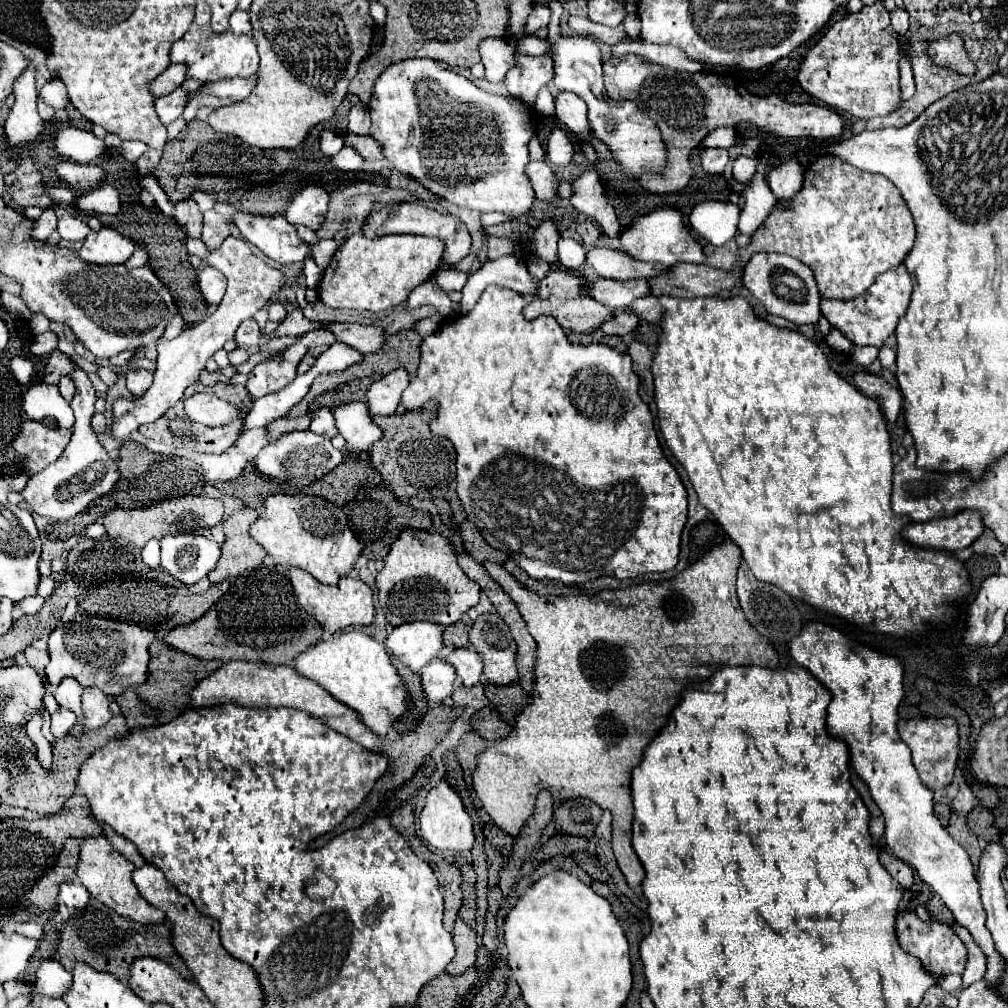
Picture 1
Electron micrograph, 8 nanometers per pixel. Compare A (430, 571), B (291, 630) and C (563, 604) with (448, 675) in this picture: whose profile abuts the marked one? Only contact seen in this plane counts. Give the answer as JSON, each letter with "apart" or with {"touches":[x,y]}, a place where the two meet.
{"A":"apart","B":"apart","C":"apart"}

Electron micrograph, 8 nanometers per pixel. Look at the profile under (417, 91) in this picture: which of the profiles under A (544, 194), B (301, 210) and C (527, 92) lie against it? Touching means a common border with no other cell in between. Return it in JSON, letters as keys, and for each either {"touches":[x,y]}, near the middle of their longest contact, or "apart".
{"A":{"touches":[530,180]},"B":"apart","C":{"touches":[521,100]}}

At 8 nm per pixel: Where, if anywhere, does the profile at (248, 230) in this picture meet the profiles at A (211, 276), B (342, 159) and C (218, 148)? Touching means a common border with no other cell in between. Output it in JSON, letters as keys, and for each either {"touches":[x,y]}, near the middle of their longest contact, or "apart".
{"A":"apart","B":"apart","C":{"touches":[260,214]}}

